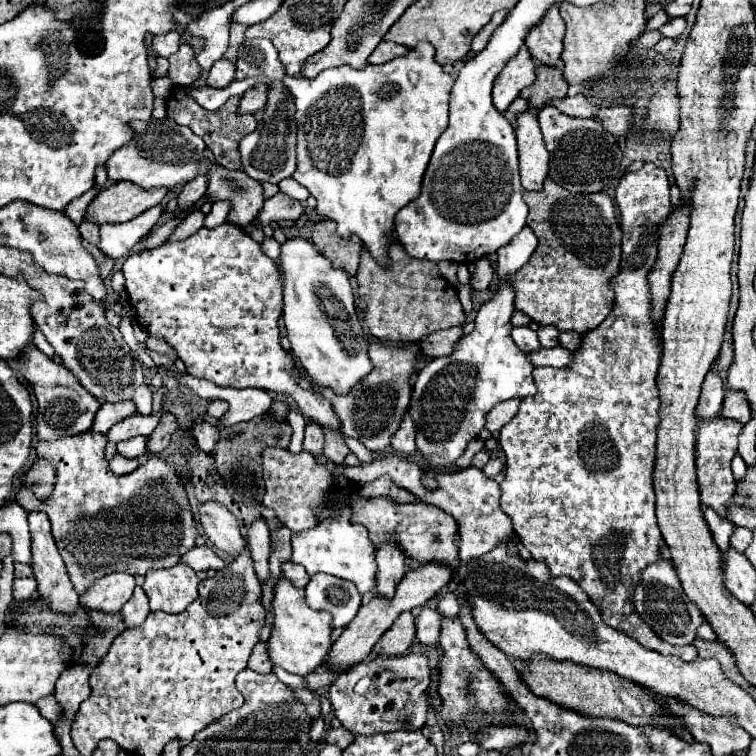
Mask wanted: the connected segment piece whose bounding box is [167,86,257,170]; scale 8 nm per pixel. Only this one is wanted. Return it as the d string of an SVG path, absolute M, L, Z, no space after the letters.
M173 86L173 92L167 98L167 116L173 118L177 124L181 126L189 126L197 136L201 136L205 140L205 144L209 146L209 150L215 154L215 160L229 168L229 170L239 170L241 168L241 156L239 156L239 140L243 136L247 136L249 132L253 132L257 128L257 122L251 114L237 114L237 106L239 106L241 96L231 96L219 110L205 110L203 106L197 104L197 100L193 100L193 96L187 94L185 88L181 86Z

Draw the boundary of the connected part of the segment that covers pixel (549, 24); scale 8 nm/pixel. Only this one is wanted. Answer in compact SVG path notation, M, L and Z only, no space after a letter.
M553 6L547 16L527 34L527 48L531 56L543 66L557 66L563 52L565 22L559 16L557 6Z

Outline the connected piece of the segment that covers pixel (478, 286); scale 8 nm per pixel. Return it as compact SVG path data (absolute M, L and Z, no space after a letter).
M479 258L475 262L475 272L471 276L471 288L473 290L487 290L487 286L493 282L493 266L489 264L487 258Z

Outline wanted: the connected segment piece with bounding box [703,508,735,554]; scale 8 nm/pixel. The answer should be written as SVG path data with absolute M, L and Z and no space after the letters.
M705 508L705 520L707 520L707 524L709 524L709 530L711 530L711 534L713 534L713 540L715 540L715 544L719 546L719 550L725 554L731 546L729 546L729 538L731 538L731 532L733 532L733 524L729 522L729 520L725 520L725 518L721 518L721 516L717 516L711 508Z

